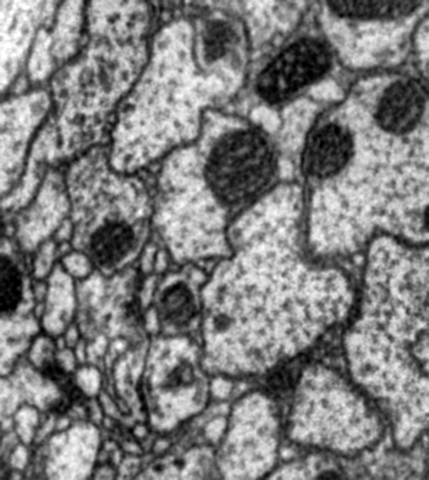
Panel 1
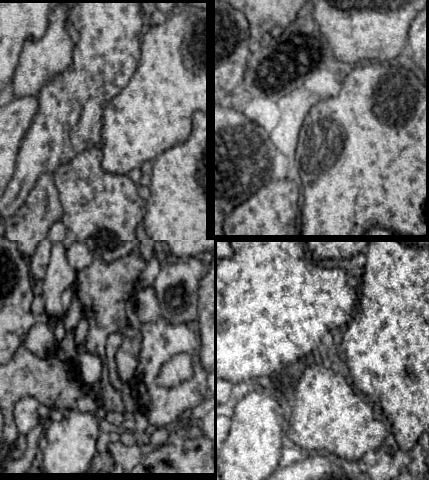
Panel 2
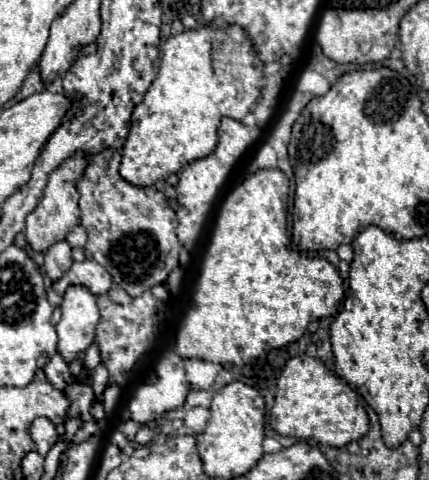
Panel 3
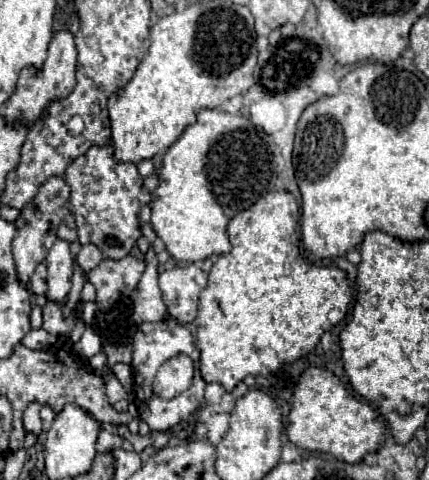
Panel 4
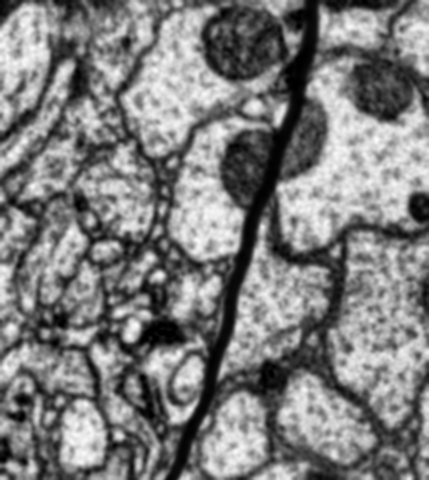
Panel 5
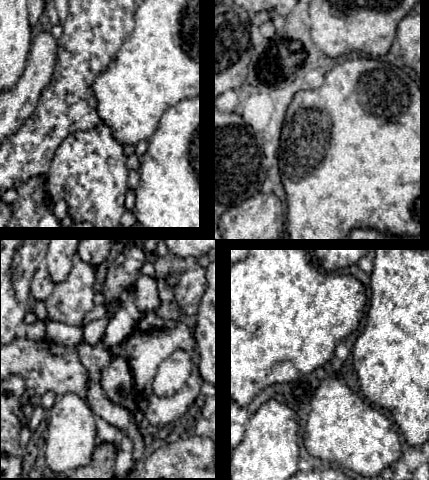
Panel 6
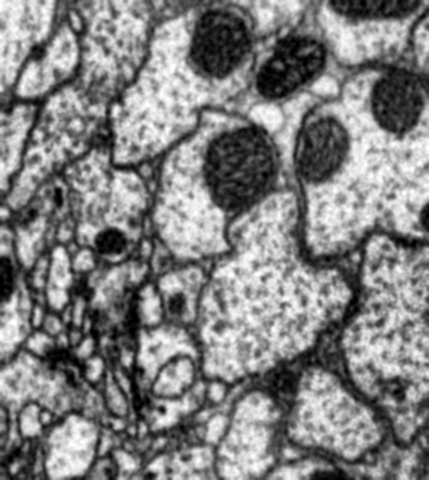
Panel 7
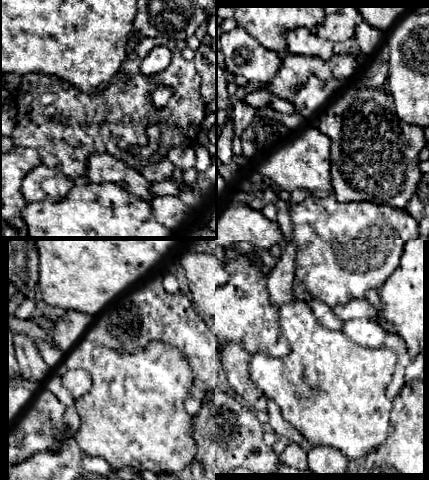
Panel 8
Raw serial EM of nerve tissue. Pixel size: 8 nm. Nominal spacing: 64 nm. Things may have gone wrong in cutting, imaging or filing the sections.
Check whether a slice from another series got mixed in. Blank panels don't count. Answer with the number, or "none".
8

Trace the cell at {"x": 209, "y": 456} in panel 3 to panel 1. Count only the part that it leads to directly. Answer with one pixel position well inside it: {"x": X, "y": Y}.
{"x": 250, "y": 452}

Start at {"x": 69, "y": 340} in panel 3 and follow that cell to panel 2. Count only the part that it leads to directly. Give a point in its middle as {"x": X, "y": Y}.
{"x": 60, "y": 279}

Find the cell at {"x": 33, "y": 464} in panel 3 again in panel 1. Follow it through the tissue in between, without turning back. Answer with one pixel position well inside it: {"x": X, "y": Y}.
{"x": 19, "y": 459}

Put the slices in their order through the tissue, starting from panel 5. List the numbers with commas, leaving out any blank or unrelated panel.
5, 6, 4, 7, 2, 1, 3

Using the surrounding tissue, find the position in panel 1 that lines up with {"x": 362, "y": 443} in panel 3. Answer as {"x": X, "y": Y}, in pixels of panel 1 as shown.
{"x": 374, "y": 449}

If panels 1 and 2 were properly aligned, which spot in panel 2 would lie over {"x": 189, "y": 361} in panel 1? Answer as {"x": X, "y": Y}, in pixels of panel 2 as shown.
{"x": 188, "y": 354}

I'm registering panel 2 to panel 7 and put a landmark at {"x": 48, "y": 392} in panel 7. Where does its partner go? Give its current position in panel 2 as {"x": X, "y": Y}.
{"x": 47, "y": 385}

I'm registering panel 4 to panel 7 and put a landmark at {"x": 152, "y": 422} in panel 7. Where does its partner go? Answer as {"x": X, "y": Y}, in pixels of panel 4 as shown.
{"x": 152, "y": 422}

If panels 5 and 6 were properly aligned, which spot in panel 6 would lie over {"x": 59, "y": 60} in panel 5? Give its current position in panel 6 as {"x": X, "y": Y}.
{"x": 34, "y": 45}

